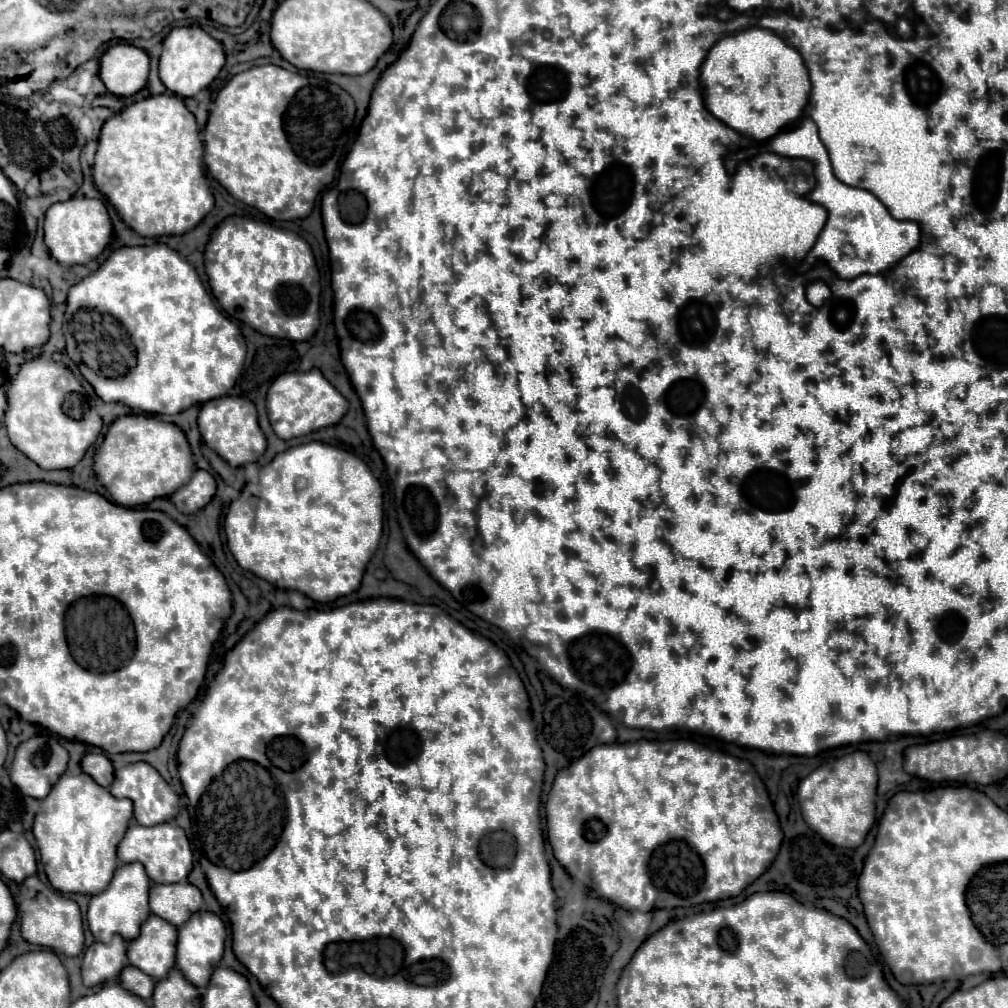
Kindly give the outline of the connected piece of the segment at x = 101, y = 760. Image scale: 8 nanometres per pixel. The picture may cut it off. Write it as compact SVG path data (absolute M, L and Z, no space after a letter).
M90 752L82 758L82 770L86 774L90 774L100 786L108 788L114 780L114 768L112 768L112 762L108 760L108 756L104 754L96 754L96 752Z

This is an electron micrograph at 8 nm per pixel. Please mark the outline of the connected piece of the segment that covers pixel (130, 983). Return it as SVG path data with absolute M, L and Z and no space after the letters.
M126 966L120 974L120 984L126 990L132 990L132 994L150 1000L152 998L152 990L154 990L154 980L144 974L142 970L136 970L136 966Z

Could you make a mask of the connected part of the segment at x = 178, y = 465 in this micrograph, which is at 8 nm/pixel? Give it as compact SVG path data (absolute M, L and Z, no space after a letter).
M128 414L116 418L108 428L104 442L96 450L93 469L114 502L132 508L174 494L190 480L194 460L186 434L176 424L146 414Z

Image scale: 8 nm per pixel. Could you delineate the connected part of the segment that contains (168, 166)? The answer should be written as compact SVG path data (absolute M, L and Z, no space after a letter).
M166 92L138 100L106 120L92 176L96 188L140 236L181 235L190 232L214 208L202 154L204 144L194 114L184 106L180 96Z

